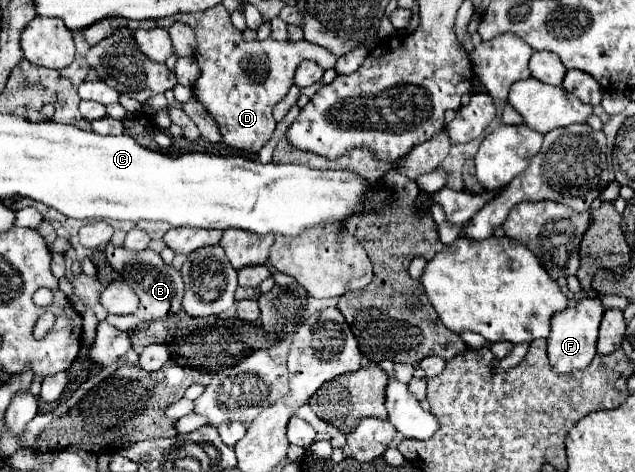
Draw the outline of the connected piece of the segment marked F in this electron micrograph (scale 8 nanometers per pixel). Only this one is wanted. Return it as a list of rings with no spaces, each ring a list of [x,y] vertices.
[[[598,295],[594,299],[584,297],[574,307],[568,307],[568,309],[560,311],[558,315],[554,315],[552,331],[550,331],[550,339],[548,339],[548,357],[550,357],[550,365],[554,371],[570,373],[570,371],[586,369],[590,365],[590,361],[596,355],[598,325],[600,325],[604,311],[606,311],[606,307],[602,305],[600,295]]]

